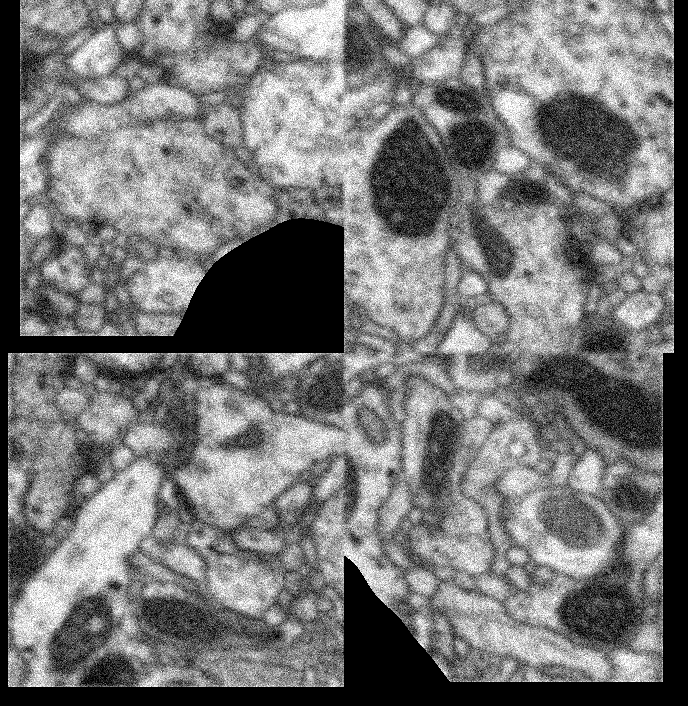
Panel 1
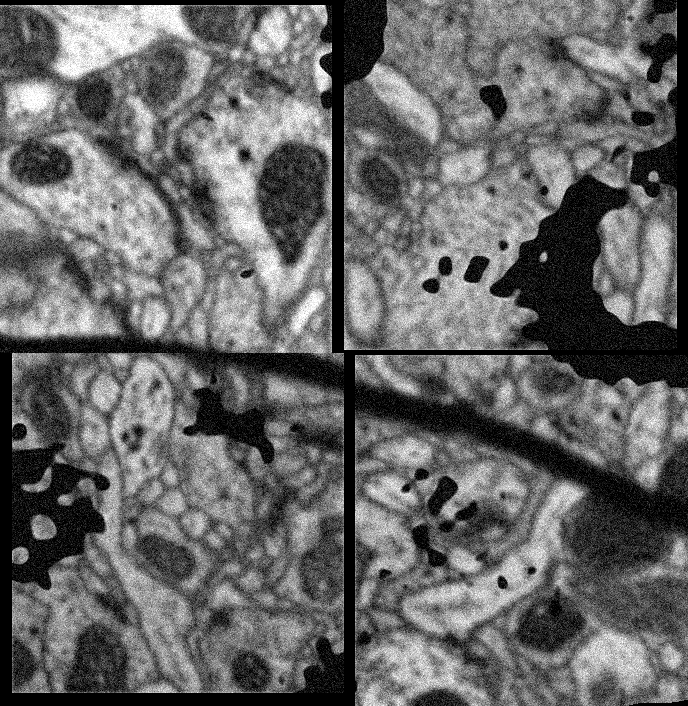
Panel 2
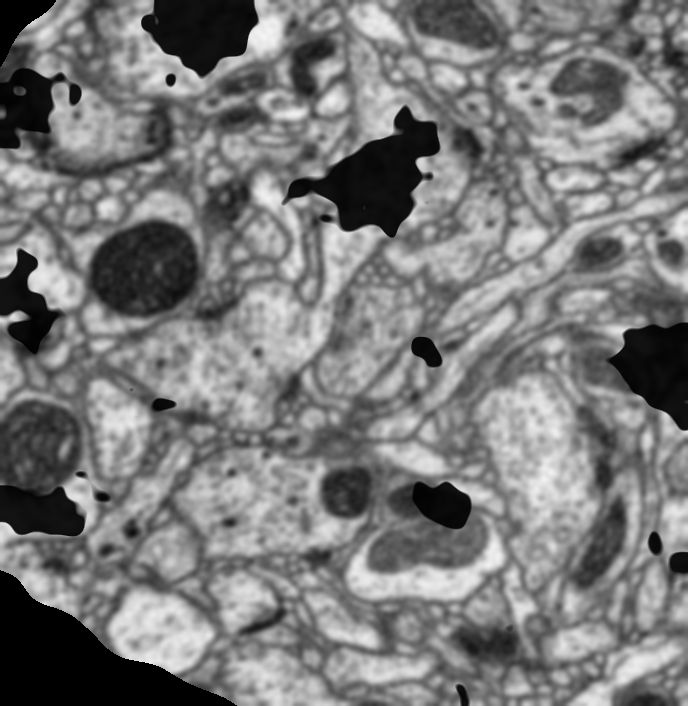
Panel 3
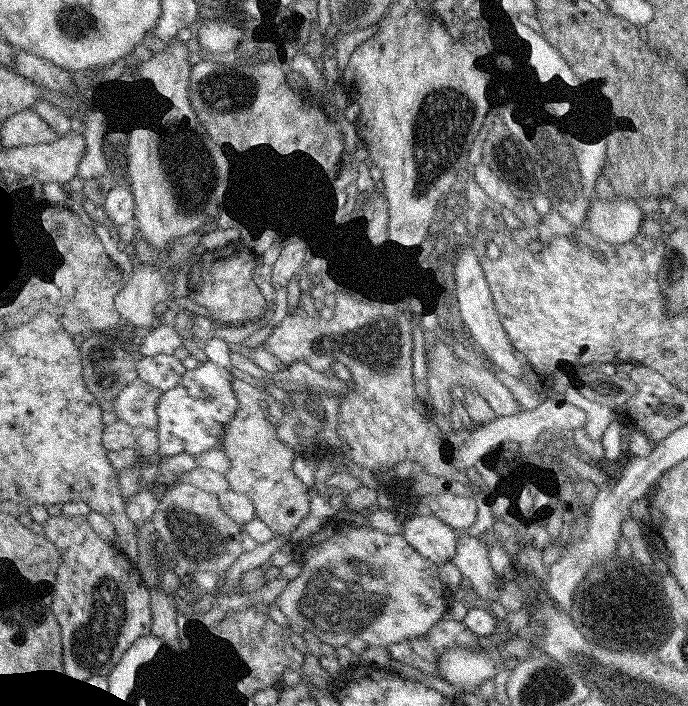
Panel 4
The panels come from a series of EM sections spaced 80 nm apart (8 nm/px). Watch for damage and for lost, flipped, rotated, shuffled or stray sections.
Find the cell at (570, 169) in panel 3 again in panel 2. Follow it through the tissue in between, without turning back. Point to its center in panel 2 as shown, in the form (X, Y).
(388, 487)

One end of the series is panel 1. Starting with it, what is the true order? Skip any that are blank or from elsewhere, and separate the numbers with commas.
1, 3, 4, 2

